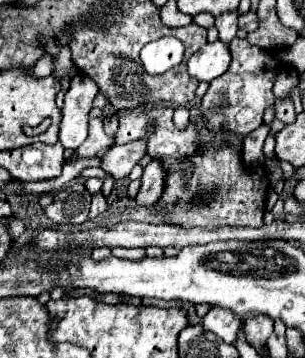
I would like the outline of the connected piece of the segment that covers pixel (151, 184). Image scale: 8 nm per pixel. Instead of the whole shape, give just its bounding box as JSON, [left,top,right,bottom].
[137,159,165,205]

